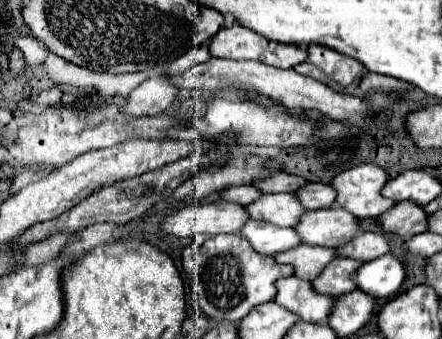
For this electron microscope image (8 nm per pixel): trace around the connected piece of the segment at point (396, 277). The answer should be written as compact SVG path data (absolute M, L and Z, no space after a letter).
M392 254L380 256L364 262L356 274L352 274L352 280L358 290L370 296L392 298L404 282L404 266Z

